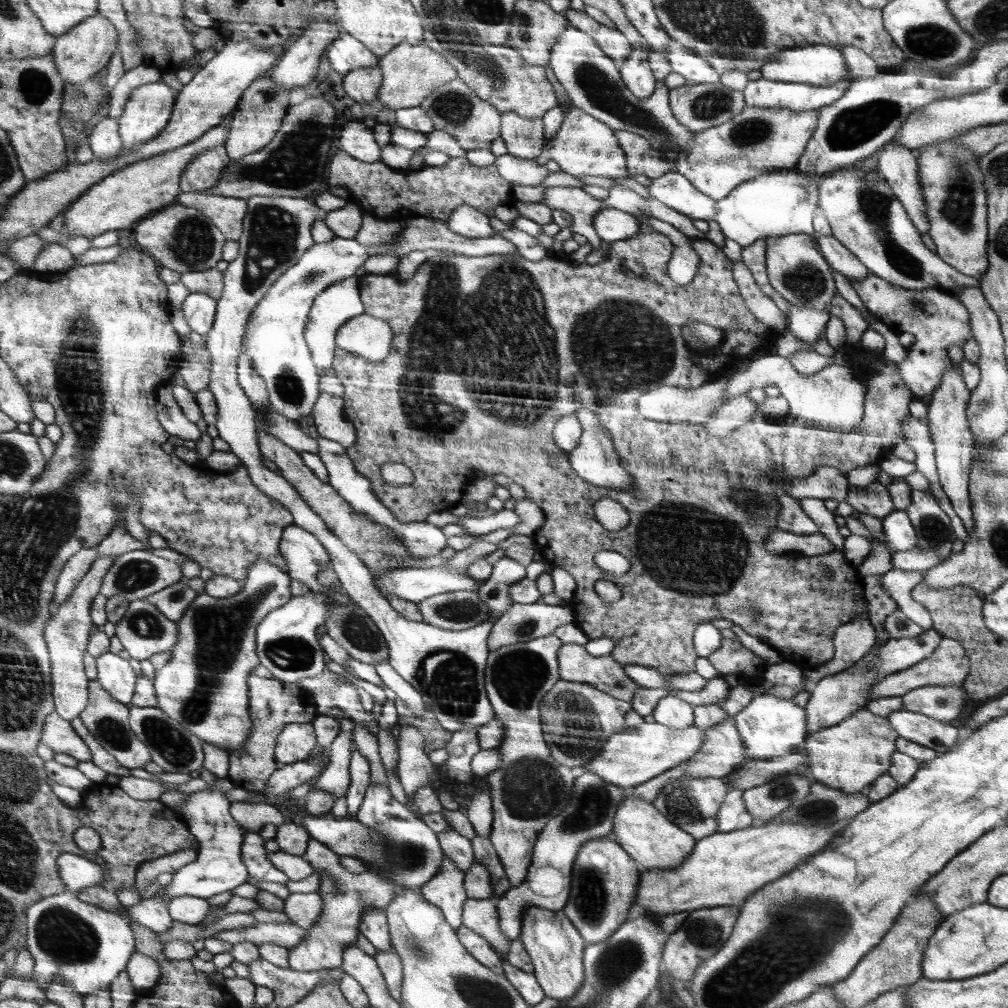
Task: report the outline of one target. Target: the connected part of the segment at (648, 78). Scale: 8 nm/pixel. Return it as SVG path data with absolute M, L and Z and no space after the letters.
M639 44L634 46L633 52L625 61L619 63L619 67L625 85L633 91L638 99L648 100L648 96L656 88L656 77L655 74L652 74L649 55L643 46L639 46Z

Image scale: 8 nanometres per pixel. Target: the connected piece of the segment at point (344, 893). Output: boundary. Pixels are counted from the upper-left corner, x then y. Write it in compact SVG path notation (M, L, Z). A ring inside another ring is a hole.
M310 839L307 844L305 853L301 856L304 860L307 860L315 871L320 875L321 883L319 888L320 899L322 899L322 911L320 918L307 929L304 935L305 939L299 942L296 946L289 949L289 968L297 970L298 972L312 972L320 969L338 969L344 958L344 952L350 945L354 945L360 933L360 922L362 916L364 916L366 910L386 910L396 900L397 894L401 891L400 885L384 879L376 874L369 873L368 871L362 872L362 874L354 874L346 867L342 866L341 857L323 842Z

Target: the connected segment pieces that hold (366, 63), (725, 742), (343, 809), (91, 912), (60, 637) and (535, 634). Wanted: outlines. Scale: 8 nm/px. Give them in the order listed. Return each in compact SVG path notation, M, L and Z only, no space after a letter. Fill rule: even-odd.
M344 31L333 40L327 56L334 70L343 76L354 69L370 69L380 61L365 43Z
M728 715L721 723L711 726L706 730L706 738L704 744L700 748L700 752L689 759L689 763L676 766L671 772L664 772L657 777L651 778L649 781L643 782L641 785L634 786L634 796L643 798L649 803L654 802L659 795L660 790L672 781L676 781L682 777L690 778L726 778L732 771L746 760L746 745L741 739L741 733L737 729L737 723L732 715Z
M352 721L342 722L339 734L330 746L326 748L326 751L328 751L328 765L317 782L317 788L336 795L336 802L334 802L333 808L329 813L329 815L334 817L348 816L346 793L351 781L349 767L353 727Z
M65 852L59 858L59 868L62 878L67 884L67 891L34 904L29 911L28 949L36 959L35 980L44 989L48 988L58 977L62 977L65 978L68 985L72 985L84 996L100 993L101 990L112 988L113 982L125 972L132 956L137 953L137 936L131 920L137 920L158 933L166 932L170 928L171 922L169 906L166 906L168 902L164 898L160 898L160 895L156 895L156 898L148 895L142 904L126 907L126 911L104 910L99 905L89 904L79 897L83 890L97 887L107 881L103 863L94 862L79 854Z
M102 556L95 563L90 572L85 576L76 593L70 597L65 605L50 620L50 626L46 628L46 638L50 638L50 650L54 654L54 698L57 703L57 712L62 718L73 721L80 718L88 709L90 699L91 678L86 672L84 658L88 652L90 638L93 636L94 620L92 620L93 604L101 593L103 580L114 566L119 556Z
M542 600L535 603L513 603L500 618L498 618L492 629L492 636L489 638L489 651L509 646L526 643L532 640L549 636L556 631L556 628L564 624L573 623L576 619L576 612L567 604L547 605Z

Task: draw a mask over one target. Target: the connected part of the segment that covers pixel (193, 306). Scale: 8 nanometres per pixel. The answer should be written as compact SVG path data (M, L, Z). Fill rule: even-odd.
M192 293L182 309L193 330L207 337L217 321L219 300L205 293Z

